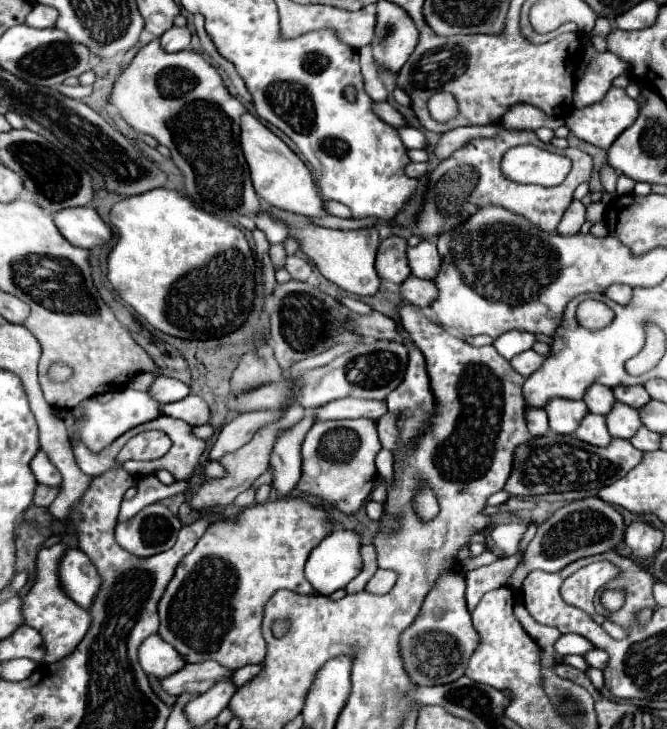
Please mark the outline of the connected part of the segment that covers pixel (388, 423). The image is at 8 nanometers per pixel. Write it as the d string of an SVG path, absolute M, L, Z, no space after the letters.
M387 413L385 417L381 417L381 421L377 421L377 429L379 429L379 439L381 439L381 445L385 449L391 449L395 451L395 441L397 441L397 421L395 421L395 415Z

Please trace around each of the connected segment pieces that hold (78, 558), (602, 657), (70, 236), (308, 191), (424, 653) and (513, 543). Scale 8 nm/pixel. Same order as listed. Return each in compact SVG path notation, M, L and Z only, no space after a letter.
M67 549L59 561L59 583L61 589L77 605L89 609L93 597L97 595L101 579L85 553L81 553L79 549Z
M591 649L591 651L585 653L583 657L585 657L585 661L587 661L591 667L595 667L595 669L603 669L603 667L605 667L605 661L607 661L607 655L605 655L603 651L597 651L597 649Z
M67 207L53 217L61 235L75 247L99 247L111 239L109 227L93 207Z
M251 113L241 115L241 151L251 171L251 181L255 193L271 207L279 207L305 217L323 215L323 201L317 195L313 177L307 165L275 135L271 133L257 117Z
M443 573L435 585L431 587L431 591L427 593L421 613L415 617L415 621L401 633L399 637L399 651L401 651L401 659L405 665L405 671L409 675L409 679L417 685L441 685L441 683L453 683L459 677L465 675L469 657L473 655L475 647L477 647L477 631L471 625L471 615L467 611L467 603L465 603L465 589L467 589L467 581L461 573Z
M499 525L497 529L491 531L491 537L501 551L501 557L511 557L517 553L521 535L525 533L525 525Z

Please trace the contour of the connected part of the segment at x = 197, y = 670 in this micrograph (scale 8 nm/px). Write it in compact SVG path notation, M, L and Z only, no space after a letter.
M205 661L199 665L185 665L177 673L163 677L161 687L169 695L181 695L183 691L193 691L193 693L205 693L211 689L221 677L231 675L229 669L215 665L215 661Z

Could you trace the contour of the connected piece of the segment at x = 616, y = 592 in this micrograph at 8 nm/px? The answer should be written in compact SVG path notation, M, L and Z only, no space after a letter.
M605 589L603 595L601 595L601 605L609 611L609 613L615 613L623 607L625 603L625 591L623 589Z

